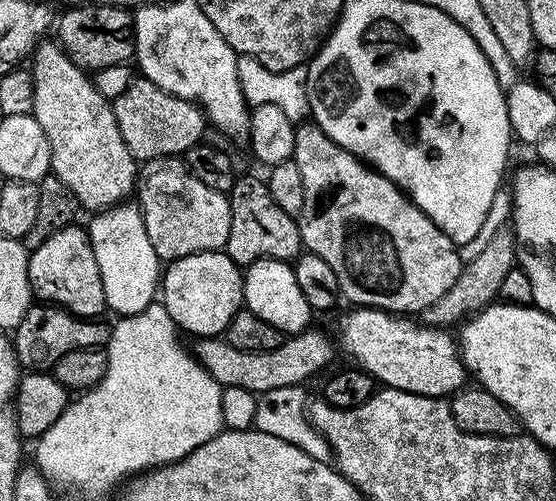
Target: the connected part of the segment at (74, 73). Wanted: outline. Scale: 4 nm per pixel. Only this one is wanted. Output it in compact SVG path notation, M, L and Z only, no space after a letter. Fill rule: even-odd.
M43 42L34 49L29 60L32 78L32 108L35 120L45 130L45 138L51 147L51 172L64 189L76 196L80 209L88 208L94 214L105 208L114 208L132 195L137 184L137 161L121 138L112 101L107 100L97 90L94 79L84 69L79 68L58 43Z

